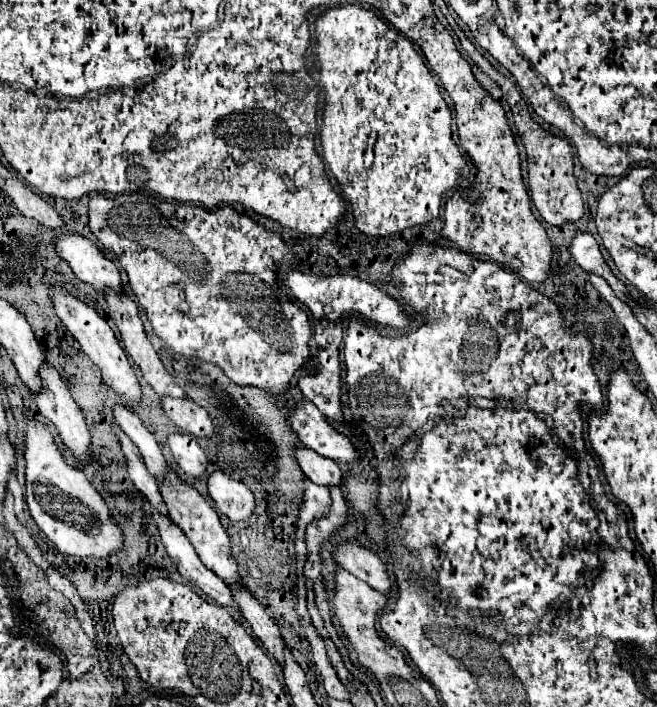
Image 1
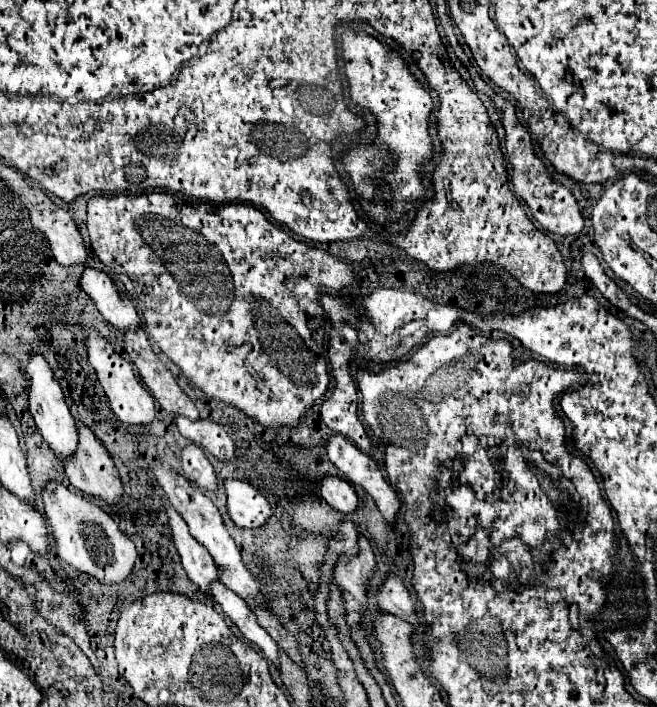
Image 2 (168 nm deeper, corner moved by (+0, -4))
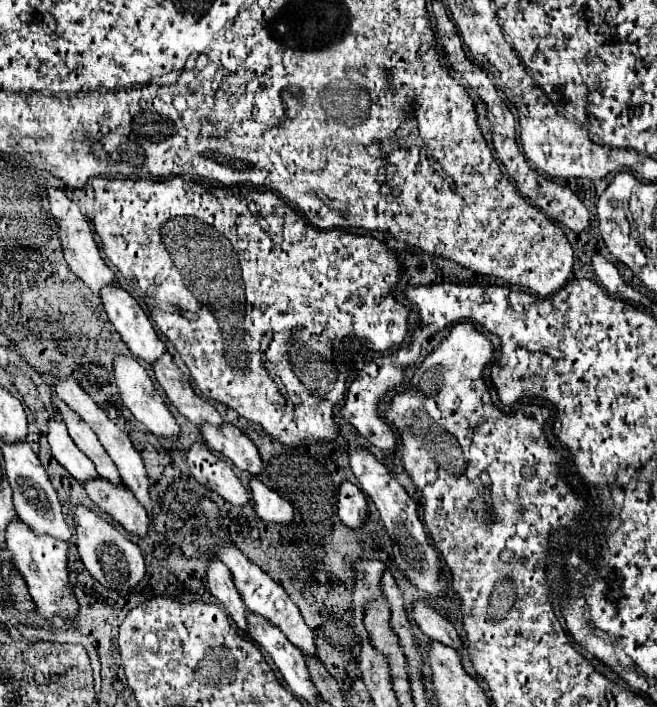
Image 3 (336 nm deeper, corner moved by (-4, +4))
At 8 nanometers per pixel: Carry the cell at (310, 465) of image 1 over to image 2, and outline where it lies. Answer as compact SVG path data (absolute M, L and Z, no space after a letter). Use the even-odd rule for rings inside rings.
M335 476L323 478L321 494L327 500L327 504L341 514L353 514L357 510L359 498L351 488L351 484L345 482L343 478L335 478Z

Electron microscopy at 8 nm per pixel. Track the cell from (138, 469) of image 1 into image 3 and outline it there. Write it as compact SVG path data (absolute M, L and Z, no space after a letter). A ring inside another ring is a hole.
M209 558L207 562L207 582L209 582L209 590L211 594L221 602L221 606L231 614L233 622L245 630L245 604L237 592L237 588L233 586L231 580L231 572L229 568L219 560L219 558Z

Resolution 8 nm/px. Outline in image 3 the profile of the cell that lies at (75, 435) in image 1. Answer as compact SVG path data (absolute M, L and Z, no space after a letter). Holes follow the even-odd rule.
M95 478L87 480L83 484L89 498L105 510L115 522L119 522L127 532L135 536L145 536L149 528L147 510L143 510L143 504L131 494L131 490L123 486L111 486L107 478Z

